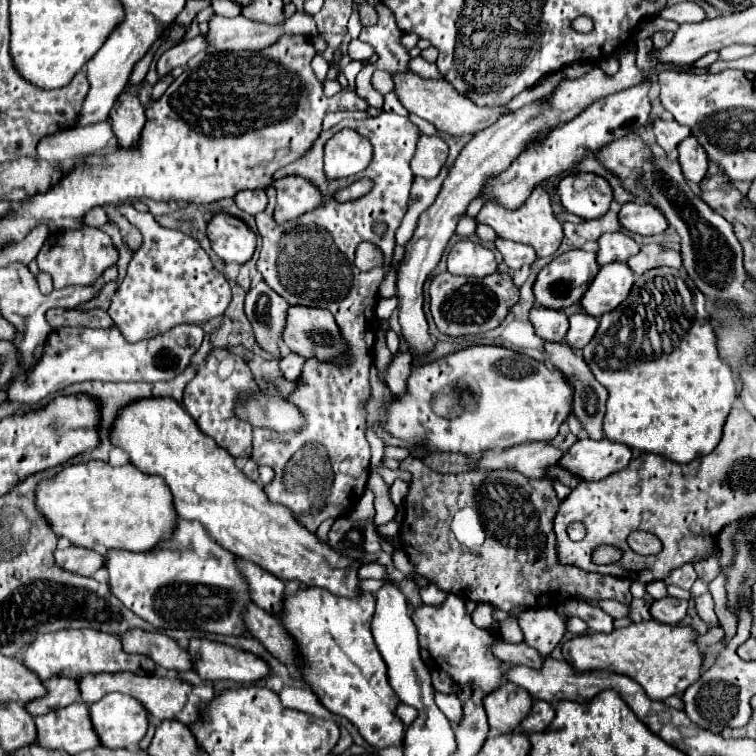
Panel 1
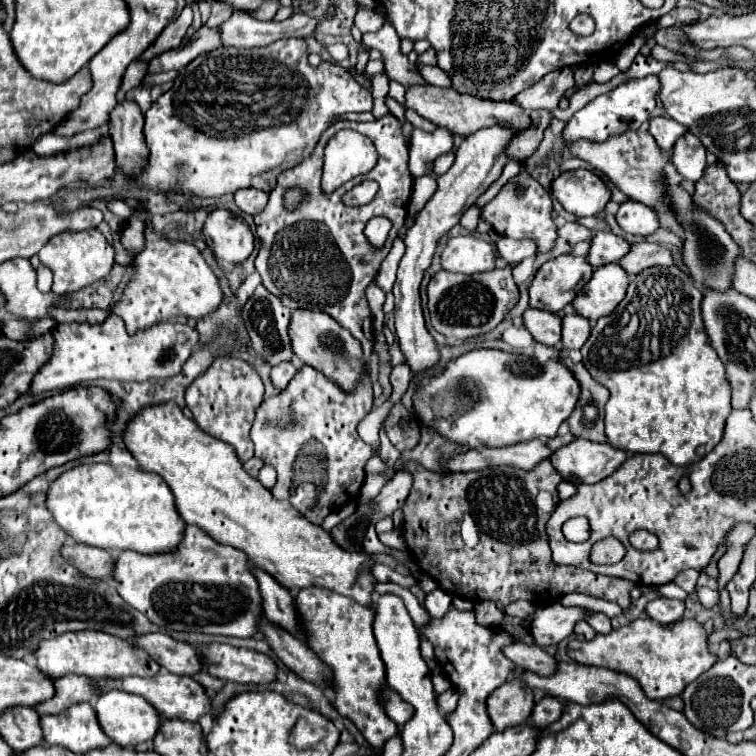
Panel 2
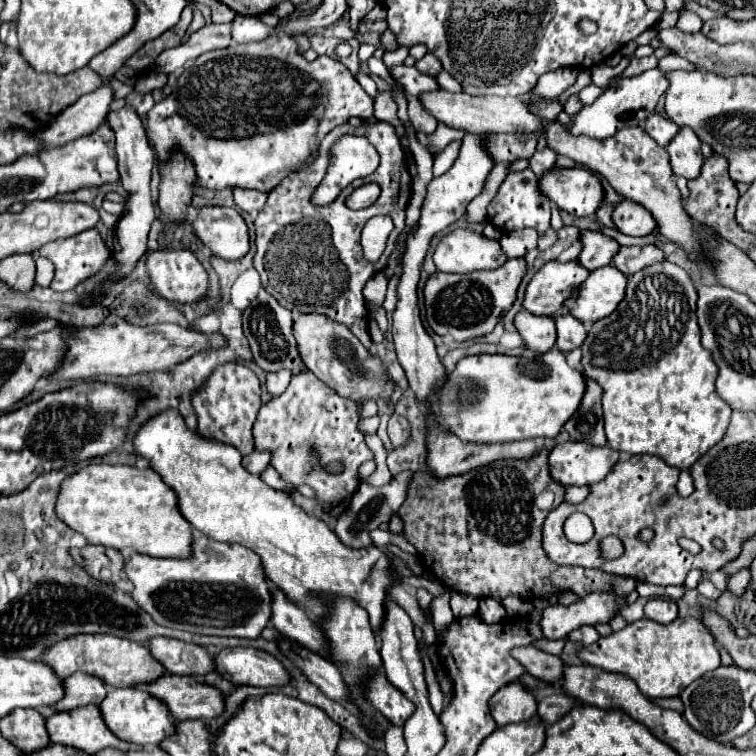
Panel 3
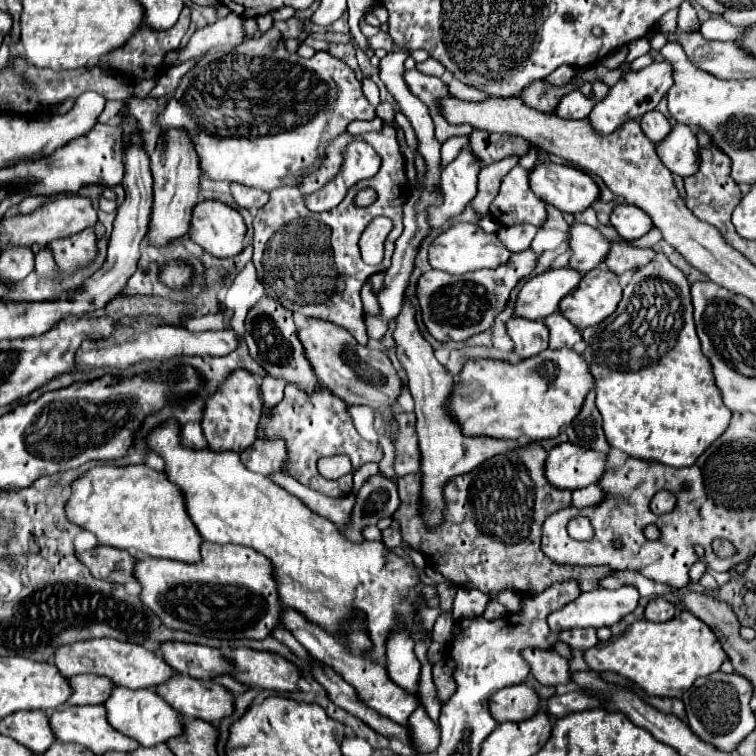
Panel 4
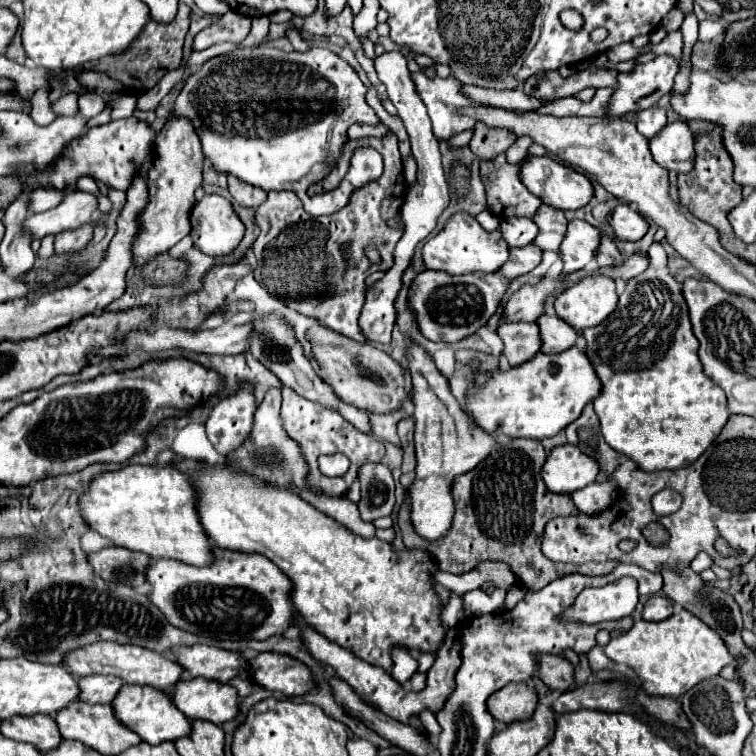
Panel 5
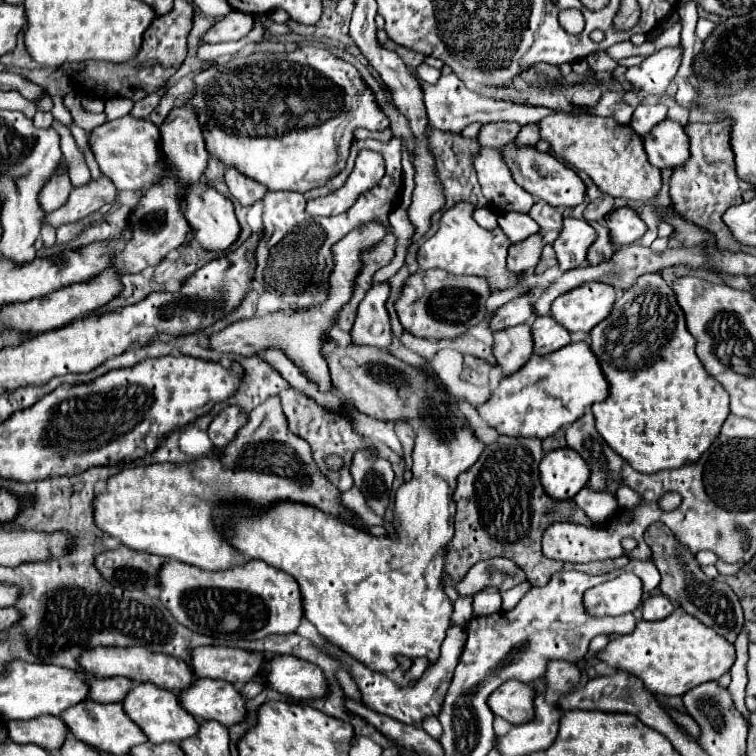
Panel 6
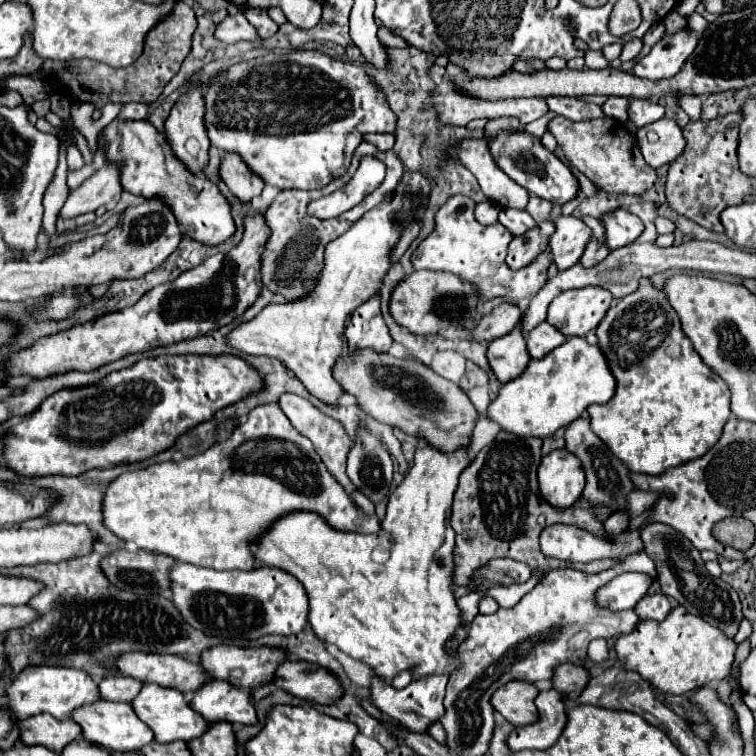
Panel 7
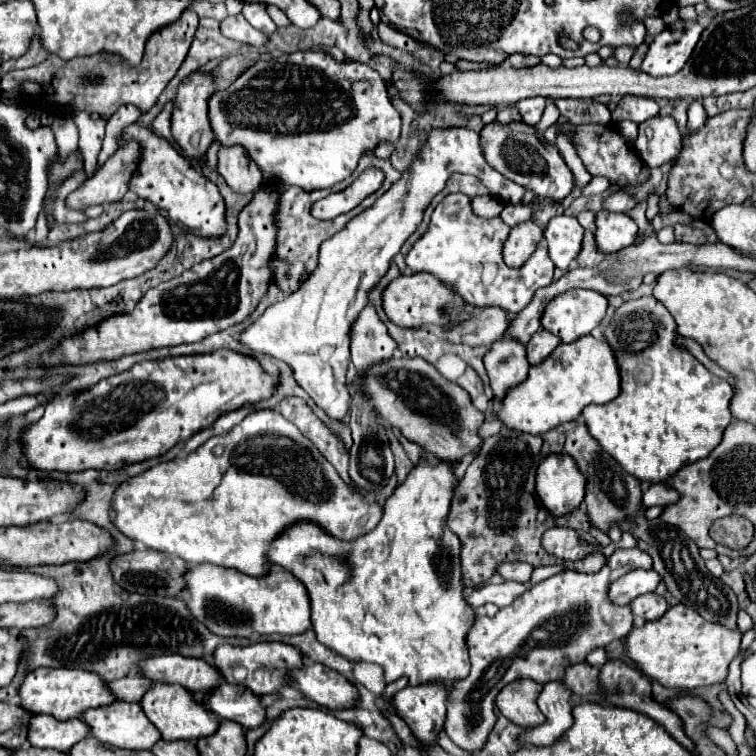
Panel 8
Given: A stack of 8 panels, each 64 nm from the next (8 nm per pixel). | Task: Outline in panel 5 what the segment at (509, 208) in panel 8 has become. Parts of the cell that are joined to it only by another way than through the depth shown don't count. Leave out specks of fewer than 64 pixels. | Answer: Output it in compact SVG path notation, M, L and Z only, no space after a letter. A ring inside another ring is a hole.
M522 216L500 218L500 232L506 238L508 246L524 246L536 238L538 226L530 218Z

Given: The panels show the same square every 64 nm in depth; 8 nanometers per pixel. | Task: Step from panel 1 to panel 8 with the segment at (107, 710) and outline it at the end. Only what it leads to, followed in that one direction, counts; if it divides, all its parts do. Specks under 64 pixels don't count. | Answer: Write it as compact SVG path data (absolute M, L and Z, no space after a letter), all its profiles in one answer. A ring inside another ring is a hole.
M156 684L146 692L140 704L146 716L150 718L150 722L162 732L164 740L198 740L198 736L186 736L186 738L176 738L176 736L184 736L184 734L212 736L220 726L220 720L210 710L206 710L204 704L200 704L200 700L196 700L192 692L180 688L180 684Z

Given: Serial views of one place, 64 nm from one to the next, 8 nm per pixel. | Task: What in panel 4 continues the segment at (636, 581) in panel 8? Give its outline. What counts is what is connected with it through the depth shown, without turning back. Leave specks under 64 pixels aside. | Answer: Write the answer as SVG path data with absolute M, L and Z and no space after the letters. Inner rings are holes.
M622 586L618 590L604 590L604 588L596 588L590 592L582 592L576 600L572 600L570 604L566 604L564 608L552 612L548 616L548 624L552 630L564 630L564 628L584 628L584 626L612 626L616 622L620 622L626 614L634 612L634 608L638 606L640 594L634 586Z

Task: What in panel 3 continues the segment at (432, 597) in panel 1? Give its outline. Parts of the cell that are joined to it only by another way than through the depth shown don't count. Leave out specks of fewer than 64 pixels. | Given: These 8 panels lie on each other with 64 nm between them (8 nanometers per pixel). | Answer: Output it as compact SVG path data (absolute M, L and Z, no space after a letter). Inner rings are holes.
M444 594L440 598L434 598L434 602L430 606L432 608L432 620L434 620L434 630L436 632L444 632L448 628L450 620L454 618L452 616L452 610L448 606L448 600L450 600L450 596Z

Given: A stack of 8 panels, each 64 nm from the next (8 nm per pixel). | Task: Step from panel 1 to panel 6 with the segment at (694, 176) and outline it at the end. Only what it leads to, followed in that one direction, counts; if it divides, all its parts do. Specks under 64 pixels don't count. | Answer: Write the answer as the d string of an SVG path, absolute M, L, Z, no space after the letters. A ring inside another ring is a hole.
M664 120L656 124L648 134L644 134L644 150L648 162L656 168L674 168L688 160L688 136L684 128L674 120Z

